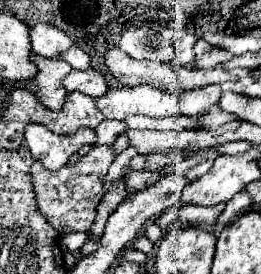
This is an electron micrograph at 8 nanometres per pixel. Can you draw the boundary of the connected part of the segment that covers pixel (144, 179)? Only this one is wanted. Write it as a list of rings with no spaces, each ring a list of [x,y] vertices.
[[[127,171],[125,179],[129,181],[129,197],[133,197],[133,193],[137,193],[149,185],[155,185],[153,173],[145,173],[145,171]]]

